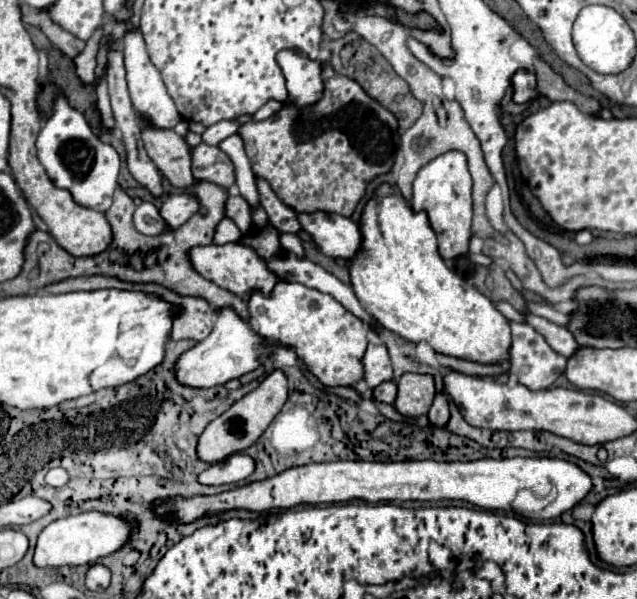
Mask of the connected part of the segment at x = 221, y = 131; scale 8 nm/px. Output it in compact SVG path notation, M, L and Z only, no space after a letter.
M250 114L234 118L234 120L220 120L220 122L216 122L216 124L212 124L212 126L206 128L206 132L202 134L202 140L206 144L210 144L210 146L218 146L222 140L226 140L232 134L236 134L238 128L242 124L246 124L246 122L250 122L250 120L252 120Z

